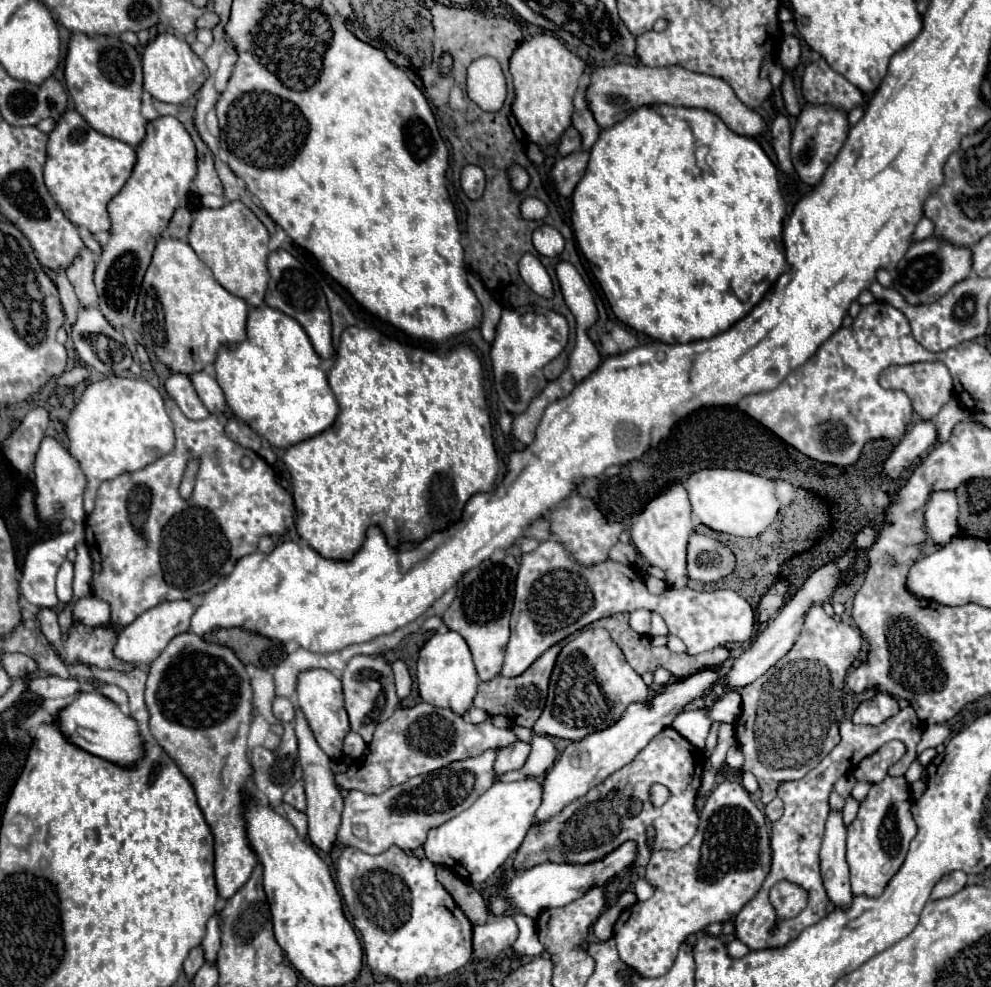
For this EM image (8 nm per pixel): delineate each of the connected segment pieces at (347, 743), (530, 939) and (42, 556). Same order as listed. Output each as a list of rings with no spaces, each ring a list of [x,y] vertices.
[[[347,733],[345,741],[343,741],[343,755],[361,757],[363,749],[365,749],[365,741],[357,733]]]
[[[511,907],[511,913],[515,917],[515,923],[519,925],[519,937],[513,943],[513,949],[521,955],[529,955],[529,957],[539,957],[545,953],[543,945],[537,939],[535,929],[529,929],[529,917],[525,917],[517,907]]]
[[[83,523],[75,525],[75,529],[71,533],[61,533],[53,539],[47,539],[47,541],[41,541],[37,543],[25,557],[25,565],[23,565],[23,573],[21,573],[21,581],[19,581],[19,593],[33,605],[37,607],[51,607],[55,609],[59,605],[59,599],[55,595],[55,577],[57,577],[57,571],[61,567],[61,563],[65,561],[67,557],[67,551],[73,549],[75,545],[83,543],[85,541],[85,527]]]

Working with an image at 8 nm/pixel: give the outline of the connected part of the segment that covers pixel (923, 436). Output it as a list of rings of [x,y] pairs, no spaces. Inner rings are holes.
[[[915,421],[915,425],[905,433],[901,443],[893,449],[889,459],[883,463],[887,477],[897,479],[907,467],[911,467],[921,453],[937,443],[937,431],[931,421]]]

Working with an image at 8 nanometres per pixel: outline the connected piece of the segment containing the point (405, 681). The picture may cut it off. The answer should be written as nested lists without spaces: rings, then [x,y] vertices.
[[[399,661],[399,681],[395,681],[395,687],[397,687],[399,699],[405,699],[411,693],[411,675],[403,661]]]

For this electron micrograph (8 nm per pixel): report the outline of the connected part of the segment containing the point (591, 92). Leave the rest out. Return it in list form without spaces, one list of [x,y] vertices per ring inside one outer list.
[[[629,63],[597,67],[591,73],[591,83],[585,91],[585,99],[589,101],[589,109],[601,129],[615,125],[617,121],[625,119],[631,111],[635,111],[641,105],[667,103],[667,105],[707,109],[719,115],[727,123],[727,127],[739,135],[755,137],[765,131],[765,123],[761,115],[747,109],[723,79],[695,73],[683,67],[647,67],[647,65],[629,65]]]

